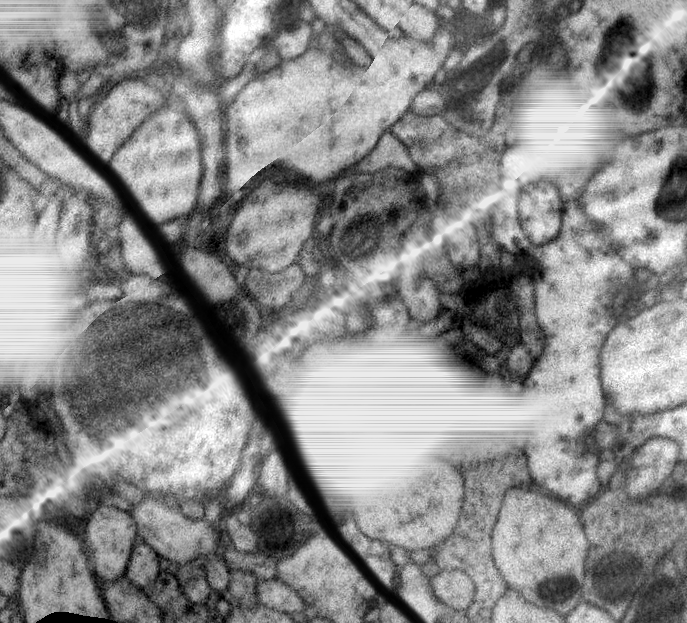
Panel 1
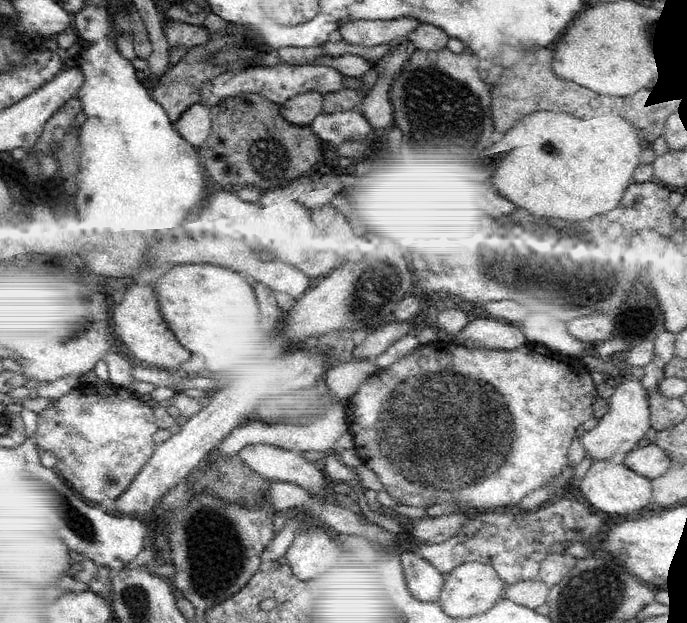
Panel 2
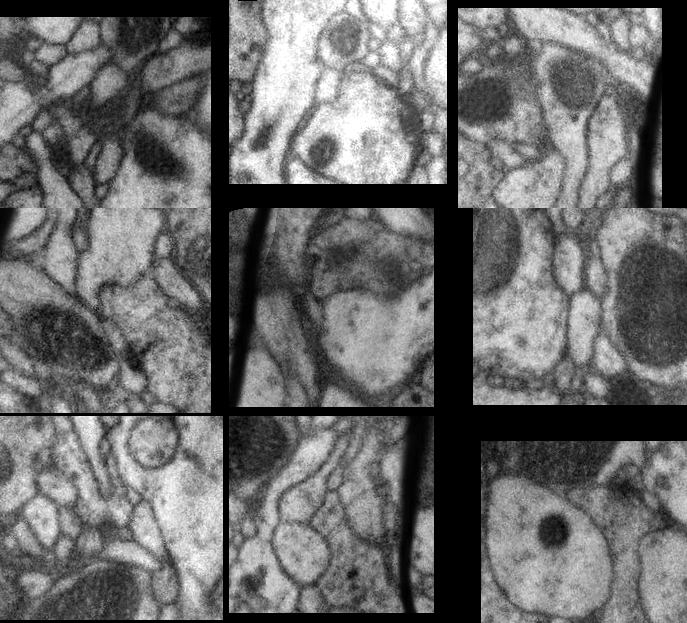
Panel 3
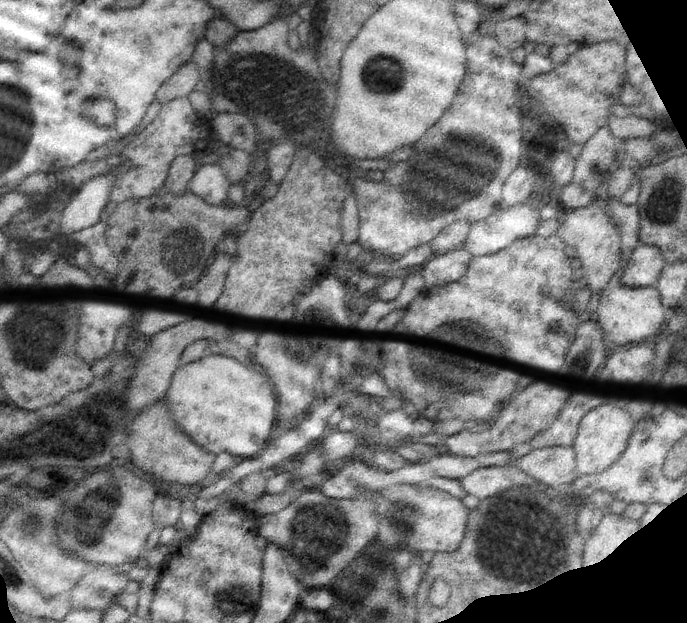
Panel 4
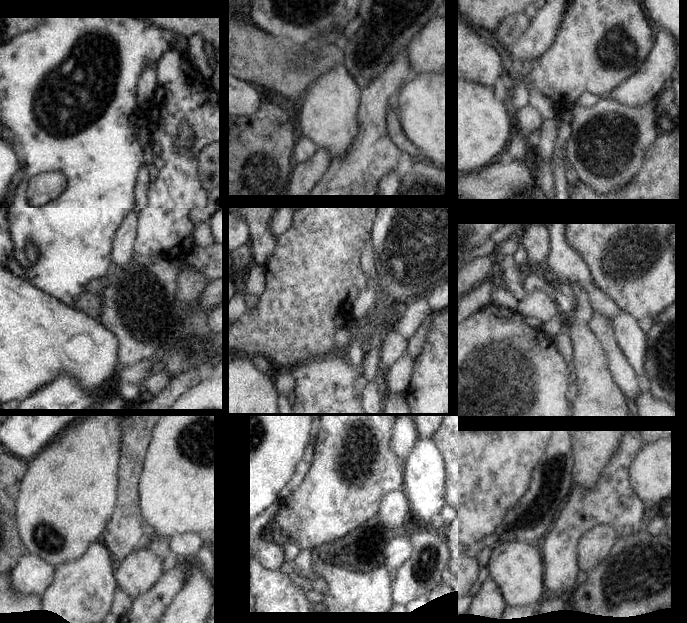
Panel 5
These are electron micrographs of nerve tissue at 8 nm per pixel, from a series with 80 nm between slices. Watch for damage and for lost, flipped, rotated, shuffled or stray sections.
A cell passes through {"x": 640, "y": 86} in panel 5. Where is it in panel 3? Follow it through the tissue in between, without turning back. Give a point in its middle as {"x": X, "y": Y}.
{"x": 532, "y": 18}

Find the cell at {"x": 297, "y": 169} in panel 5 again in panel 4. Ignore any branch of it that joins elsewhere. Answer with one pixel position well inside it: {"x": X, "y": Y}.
{"x": 208, "y": 287}

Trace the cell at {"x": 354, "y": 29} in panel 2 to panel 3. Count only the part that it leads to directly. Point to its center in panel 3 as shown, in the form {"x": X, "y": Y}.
{"x": 144, "y": 527}

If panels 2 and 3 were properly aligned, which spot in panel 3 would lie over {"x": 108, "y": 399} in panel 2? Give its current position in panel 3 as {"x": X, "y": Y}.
{"x": 403, "y": 132}

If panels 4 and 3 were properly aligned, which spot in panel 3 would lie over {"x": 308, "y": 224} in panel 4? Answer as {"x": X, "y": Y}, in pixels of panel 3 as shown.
{"x": 182, "y": 380}

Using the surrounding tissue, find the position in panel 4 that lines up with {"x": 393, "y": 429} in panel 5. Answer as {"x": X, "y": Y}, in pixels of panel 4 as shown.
{"x": 451, "y": 220}

